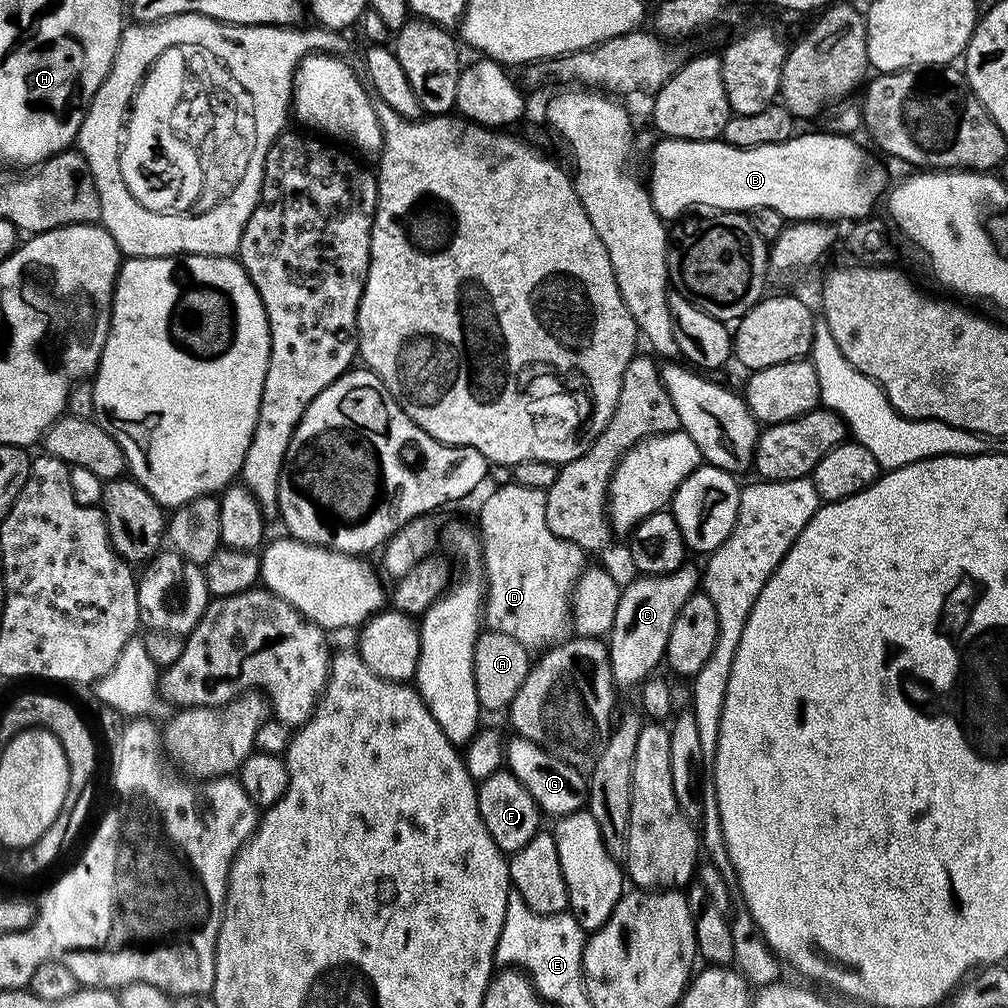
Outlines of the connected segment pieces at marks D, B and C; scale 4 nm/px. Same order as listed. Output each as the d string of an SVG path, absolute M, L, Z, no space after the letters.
M514 482L492 491L484 500L478 516L478 536L481 541L482 568L485 581L485 606L482 620L492 632L517 638L535 650L559 641L571 619L572 594L588 564L588 556L574 542L558 538L546 523L547 493L518 486Z
M829 130L822 132L804 132L794 134L788 140L780 144L763 144L753 148L737 148L735 144L729 144L723 139L714 140L673 140L671 138L661 139L660 145L656 148L656 153L652 156L652 184L650 183L650 195L656 211L660 213L665 221L671 222L675 216L683 214L687 208L704 208L700 210L715 210L716 212L739 212L747 214L753 208L769 208L778 210L778 214L784 216L785 221L825 221L839 222L838 220L848 220L855 222L871 217L873 215L872 207L876 204L876 199L883 197L886 192L884 188L884 172L880 168L871 168L868 165L868 156L855 144L851 135L836 135Z
M691 566L674 570L661 576L635 577L629 584L620 589L618 611L614 614L612 631L606 637L608 660L612 663L612 682L617 689L635 689L644 683L649 676L661 667L666 650L666 641L670 638L670 626L674 626L674 618L678 618L678 610L698 591L702 584L702 576Z

